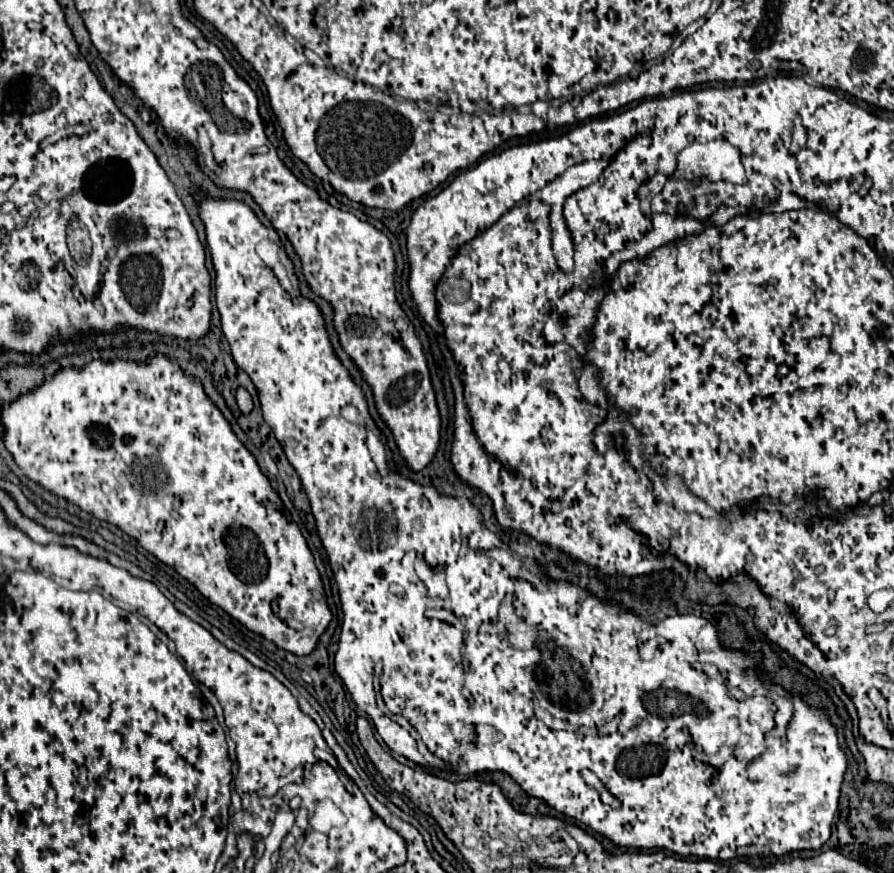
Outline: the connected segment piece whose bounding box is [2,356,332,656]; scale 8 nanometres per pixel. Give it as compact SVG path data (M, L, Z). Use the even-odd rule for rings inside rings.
M154 356L146 364L132 364L132 362L90 362L84 368L66 368L60 370L50 380L42 382L34 392L22 394L18 400L6 404L2 408L2 422L6 426L4 444L22 468L22 472L38 482L42 488L54 492L56 496L62 496L74 504L78 504L82 510L90 512L92 516L106 520L110 524L116 524L126 534L134 536L150 554L154 554L160 562L174 568L180 576L190 580L202 596L206 596L210 602L220 606L224 612L228 612L234 620L242 622L248 630L264 636L266 640L274 642L278 648L288 650L296 656L310 656L324 630L328 628L332 616L324 602L324 584L320 578L320 572L314 564L314 556L300 532L300 528L294 524L290 512L284 508L278 494L270 488L268 478L260 472L254 456L240 444L236 434L232 432L230 424L224 420L222 412L208 400L198 380L186 376L178 364L170 362L164 356Z

